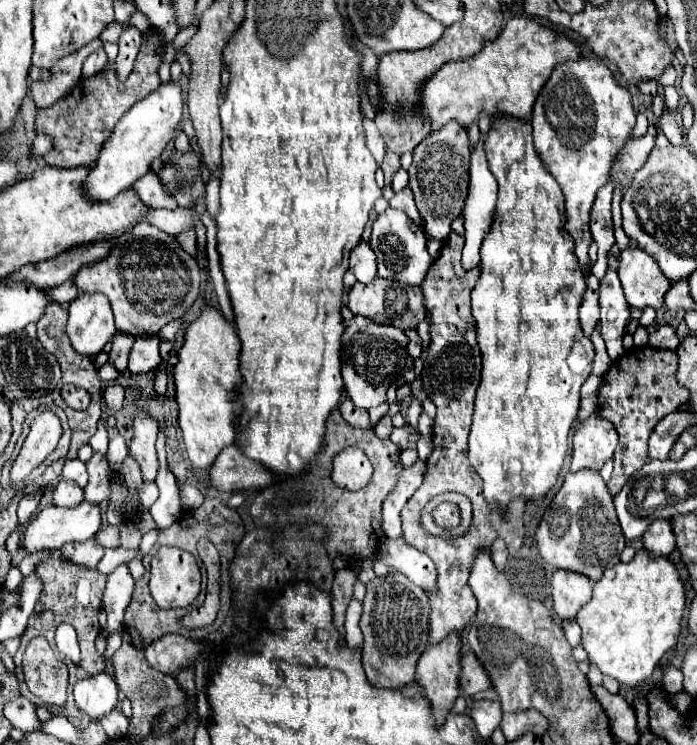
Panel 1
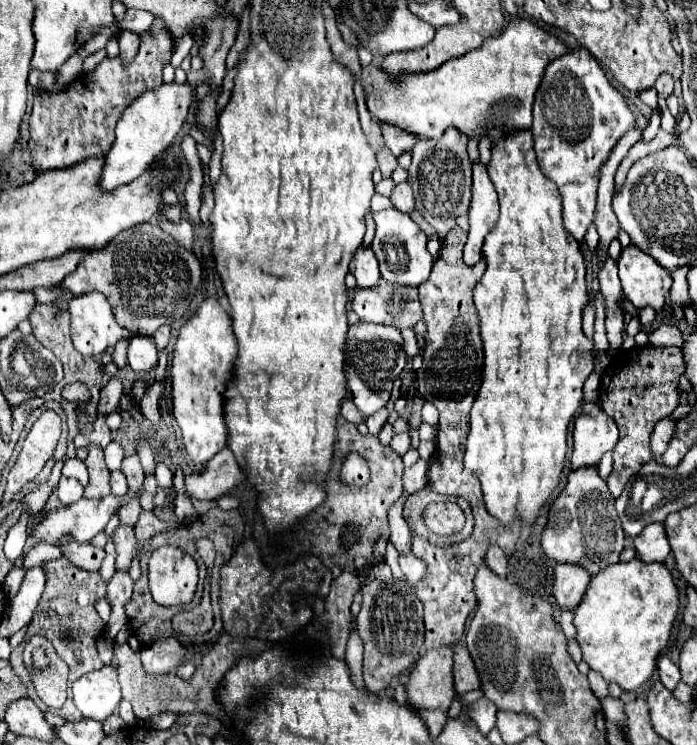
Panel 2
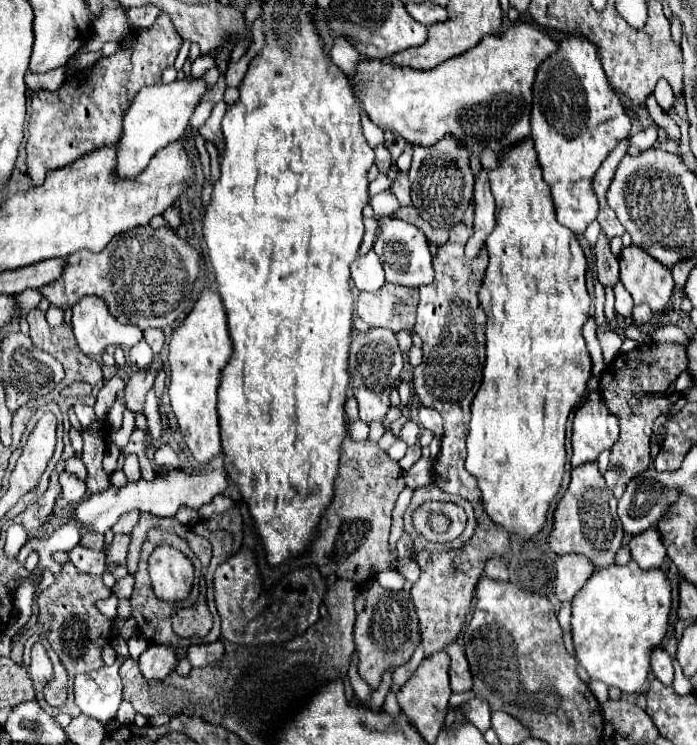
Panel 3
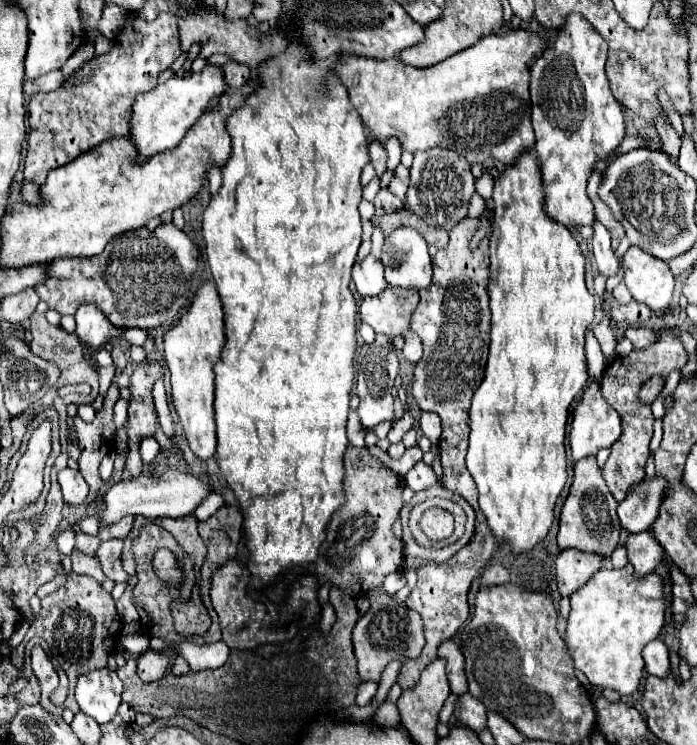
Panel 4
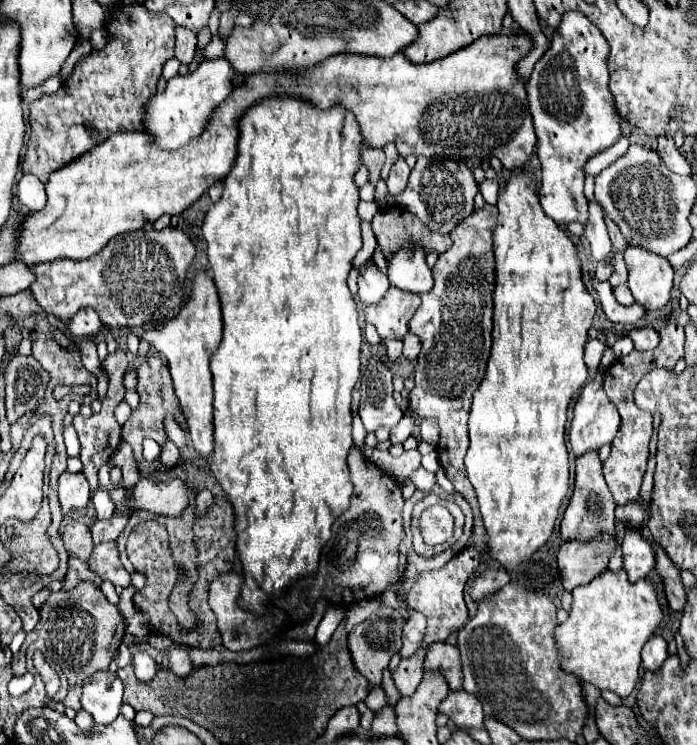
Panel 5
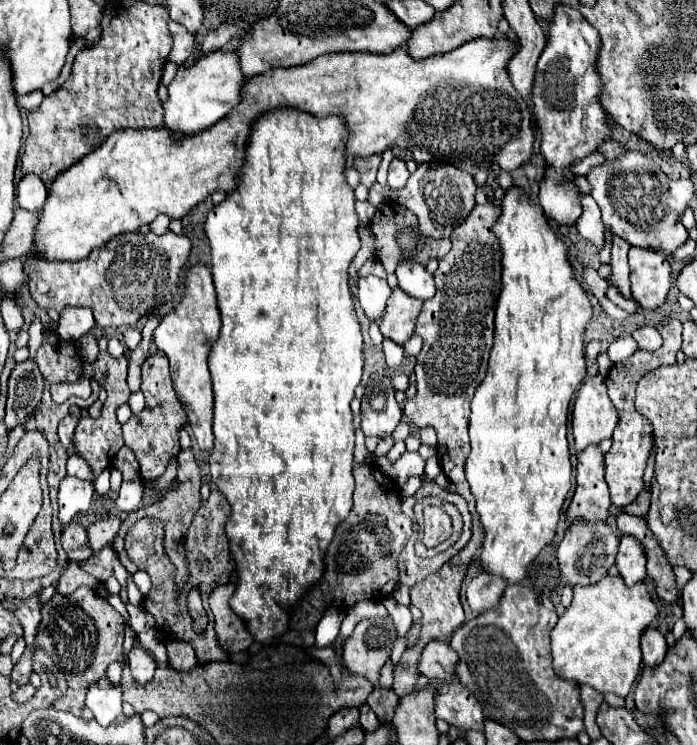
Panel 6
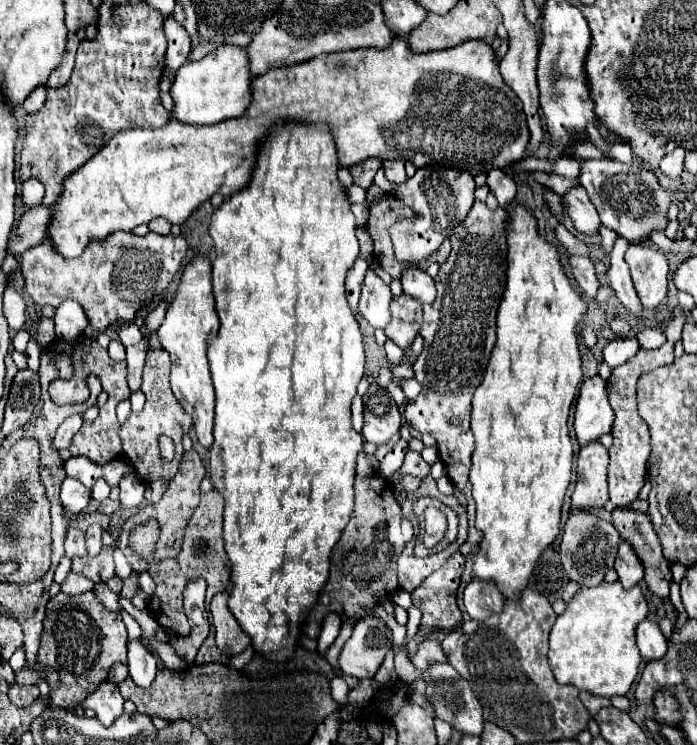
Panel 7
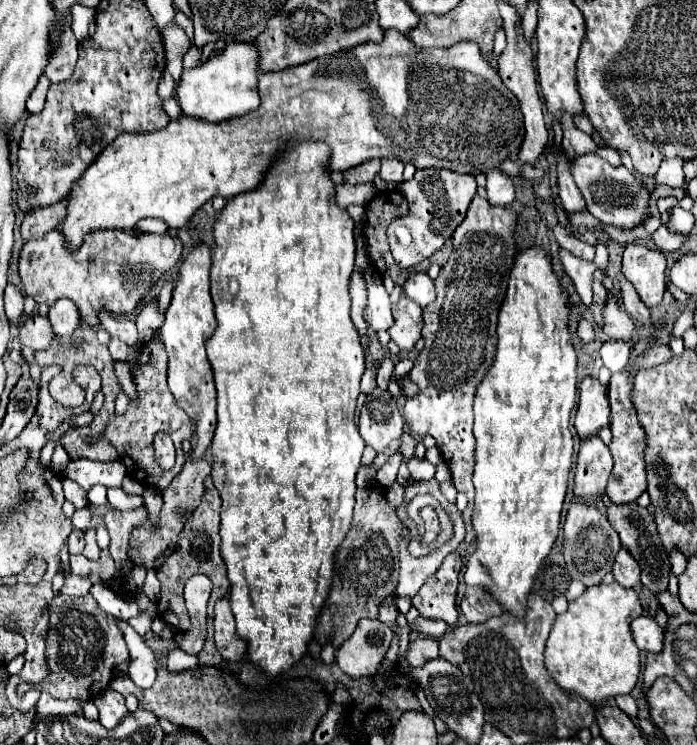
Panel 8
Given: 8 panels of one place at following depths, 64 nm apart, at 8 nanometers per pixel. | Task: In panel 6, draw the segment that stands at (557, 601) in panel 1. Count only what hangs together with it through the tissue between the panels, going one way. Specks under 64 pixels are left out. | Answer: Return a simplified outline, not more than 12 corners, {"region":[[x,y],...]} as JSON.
{"region":[[570,524],[558,546],[568,584],[600,582],[620,536],[608,524]]}

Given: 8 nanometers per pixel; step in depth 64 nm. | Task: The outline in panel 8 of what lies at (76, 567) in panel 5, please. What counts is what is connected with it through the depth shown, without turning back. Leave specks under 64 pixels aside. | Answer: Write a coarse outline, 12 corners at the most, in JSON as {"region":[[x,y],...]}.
{"region":[[72,574],[66,576],[60,594],[84,596],[88,594],[90,580]]}

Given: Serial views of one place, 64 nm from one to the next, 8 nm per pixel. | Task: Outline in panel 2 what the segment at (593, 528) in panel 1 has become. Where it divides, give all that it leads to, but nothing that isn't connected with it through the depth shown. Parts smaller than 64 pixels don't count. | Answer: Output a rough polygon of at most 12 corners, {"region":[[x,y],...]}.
{"region":[[596,466],[568,474],[542,548],[598,574],[624,530]]}

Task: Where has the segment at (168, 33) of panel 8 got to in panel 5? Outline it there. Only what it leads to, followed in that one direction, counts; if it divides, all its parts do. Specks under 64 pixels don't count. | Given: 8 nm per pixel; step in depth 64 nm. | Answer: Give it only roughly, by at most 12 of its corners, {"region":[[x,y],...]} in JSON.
{"region":[[176,26],[174,58],[190,64],[196,50],[196,34]]}

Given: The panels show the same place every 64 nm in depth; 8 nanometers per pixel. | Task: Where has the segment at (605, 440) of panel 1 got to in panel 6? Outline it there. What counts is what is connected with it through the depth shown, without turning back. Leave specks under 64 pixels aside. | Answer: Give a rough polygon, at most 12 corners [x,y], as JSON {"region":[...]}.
{"region":[[604,376],[586,378],[572,412],[576,450],[612,438]]}

